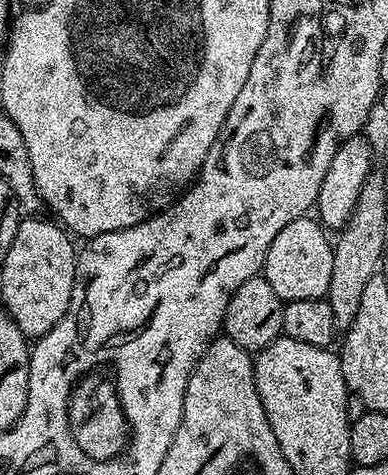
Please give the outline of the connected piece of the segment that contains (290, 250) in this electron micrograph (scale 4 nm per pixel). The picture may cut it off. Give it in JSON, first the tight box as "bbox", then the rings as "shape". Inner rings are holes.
{"bbox":[261,216,335,303],"shape":[[[304,216],[285,224],[285,228],[277,232],[273,244],[269,244],[261,277],[267,281],[269,288],[273,288],[273,292],[277,292],[283,303],[327,297],[329,280],[333,277],[335,247],[326,233],[328,231],[314,217]]]}

